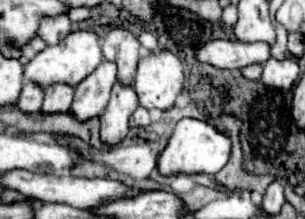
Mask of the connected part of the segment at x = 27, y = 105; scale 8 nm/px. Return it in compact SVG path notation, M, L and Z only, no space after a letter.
M27 83L19 95L17 107L29 115L29 113L37 113L41 105L43 105L43 89L35 87L35 83Z

